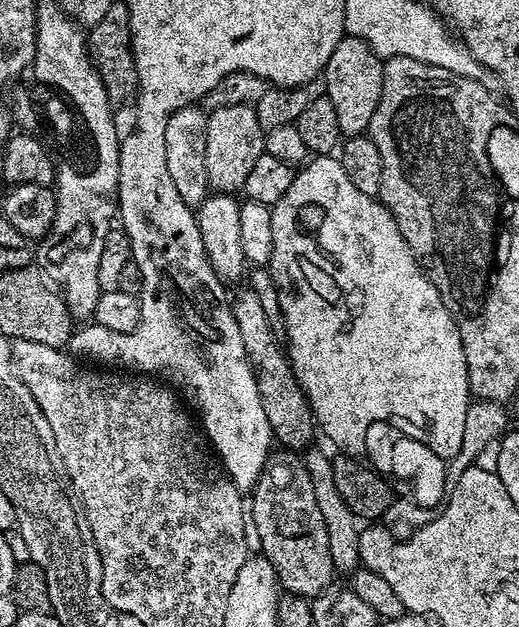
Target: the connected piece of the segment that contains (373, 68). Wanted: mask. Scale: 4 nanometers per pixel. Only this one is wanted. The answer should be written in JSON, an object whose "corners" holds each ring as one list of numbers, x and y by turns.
{"corners":[[344,36,334,48,334,52,330,52,330,60,324,66,322,77,326,97,334,104,334,112,338,112,338,128,341,135,363,135,382,96,384,62,361,38]]}

